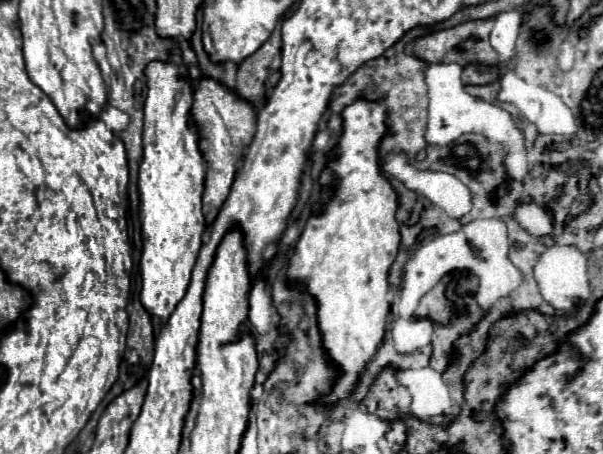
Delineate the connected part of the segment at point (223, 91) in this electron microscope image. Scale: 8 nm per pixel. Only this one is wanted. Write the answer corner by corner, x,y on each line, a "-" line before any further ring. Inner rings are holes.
201,79
197,91
193,93
193,123
199,127
201,135
201,151
207,161
207,177
205,177
205,193
203,193
203,215
207,225
215,221
221,205
225,203
229,189
233,185
235,163
241,159
249,143
255,135
255,113
253,105
233,95
227,87
219,85
213,79

